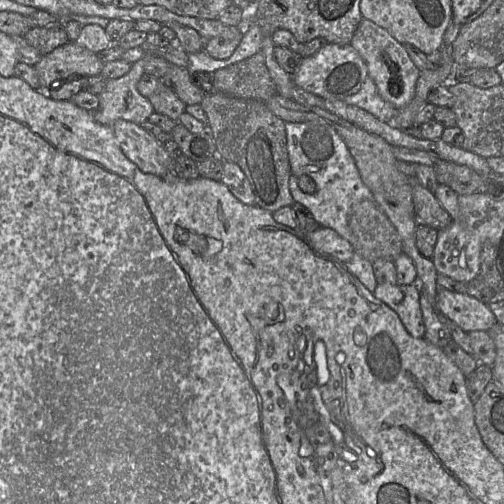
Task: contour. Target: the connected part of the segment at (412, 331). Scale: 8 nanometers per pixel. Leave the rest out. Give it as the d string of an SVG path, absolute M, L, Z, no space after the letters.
M378 284L373 295L399 316L407 332L415 338L425 337L425 324L420 305L420 288L416 284Z

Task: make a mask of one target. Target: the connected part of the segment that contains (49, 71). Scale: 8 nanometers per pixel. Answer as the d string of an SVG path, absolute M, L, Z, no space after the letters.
M75 42L55 48L34 65L41 89L49 89L70 77L90 77L101 73L103 63L97 53Z

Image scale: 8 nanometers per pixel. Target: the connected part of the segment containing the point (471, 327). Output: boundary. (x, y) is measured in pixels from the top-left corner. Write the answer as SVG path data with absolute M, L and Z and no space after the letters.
M439 288L435 306L445 318L453 321L465 332L488 331L497 323L488 304L467 293Z

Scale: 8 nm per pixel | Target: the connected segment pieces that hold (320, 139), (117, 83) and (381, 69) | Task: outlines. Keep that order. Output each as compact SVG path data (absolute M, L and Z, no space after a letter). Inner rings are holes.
M285 122L286 146L291 167L289 188L296 203L304 205L313 215L321 227L335 230L341 237L348 240L352 246L356 246L356 238L352 234L348 218L354 204L362 200L374 200L372 192L362 182L360 174L347 145L336 130L325 122ZM308 175L316 184L314 194L304 193L298 184L298 177Z
M144 55L142 59L132 64L128 73L119 78L108 80L104 90L98 95L98 107L89 111L95 122L112 127L117 120L126 120L138 125L148 121L149 116L154 113L154 108L149 99L139 93L137 83L144 74L144 67L151 57L157 56Z
M363 18L350 41L350 45L365 61L368 77L374 81L383 100L390 102L397 109L404 108L412 101L421 71L412 62L402 43L398 42L386 29Z

